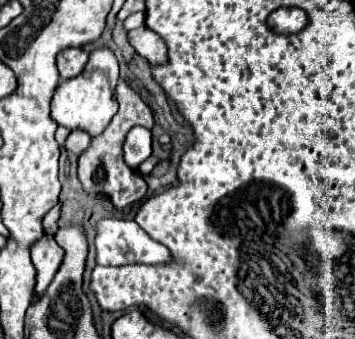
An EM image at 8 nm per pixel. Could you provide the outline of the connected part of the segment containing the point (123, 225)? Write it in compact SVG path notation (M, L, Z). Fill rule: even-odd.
M102 219L96 223L96 237L94 237L94 247L96 247L96 263L98 265L110 265L110 267L122 267L122 265L134 265L134 263L144 263L144 265L158 265L158 263L168 263L170 253L164 245L152 241L148 233L132 219Z

